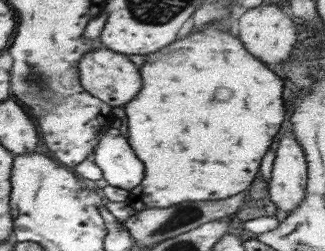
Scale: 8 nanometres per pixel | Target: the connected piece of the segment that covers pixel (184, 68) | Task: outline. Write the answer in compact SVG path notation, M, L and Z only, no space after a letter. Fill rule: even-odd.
M213 24L203 32L190 32L191 36L185 35L185 38L155 54L144 55L144 62L139 68L143 86L137 96L122 106L127 124L125 137L144 166L141 182L127 193L126 203L134 211L167 207L179 202L219 200L246 191L259 172L263 154L269 150L269 144L283 122L281 112L285 116L285 108L281 106L281 80L271 74L265 64L249 56L238 38L233 38L230 32L223 34L217 28L219 26ZM217 88L231 90L231 96L223 102L213 100L213 92Z

